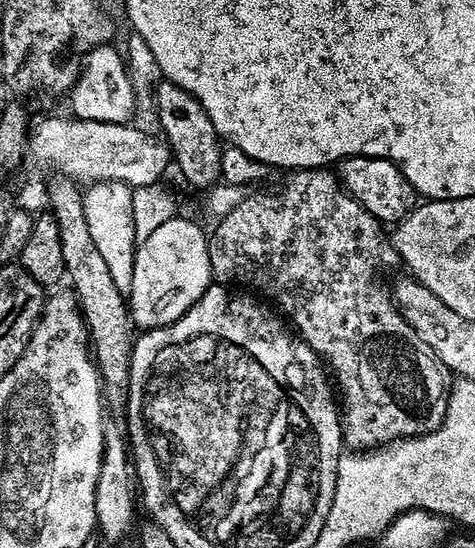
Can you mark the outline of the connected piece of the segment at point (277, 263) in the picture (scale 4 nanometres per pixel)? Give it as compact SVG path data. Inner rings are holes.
M331 168L293 169L285 172L283 177L284 182L281 183L280 189L274 190L273 193L249 192L242 199L242 203L238 203L238 207L234 207L234 211L230 211L225 217L221 217L215 222L216 226L210 229L208 238L212 276L217 282L223 283L228 287L253 285L258 292L265 293L268 297L273 297L292 316L293 322L291 321L291 324L294 326L295 332L303 337L304 342L320 356L321 362L330 370L331 376L338 386L338 393L342 398L342 441L349 450L367 451L387 445L388 417L380 417L380 405L368 405L368 397L364 397L364 393L360 393L360 385L356 385L356 369L348 369L348 365L352 365L352 349L356 349L356 341L360 341L360 337L368 337L368 333L376 333L376 329L396 329L396 333L400 333L400 329L404 329L404 317L400 314L399 309L396 308L396 302L392 300L389 290L385 286L383 289L376 282L376 272L387 263L388 256L393 256L393 246L389 242L388 245L384 242L385 226L374 215L370 215L370 211L362 208L345 191L344 186L340 184L339 176Z

